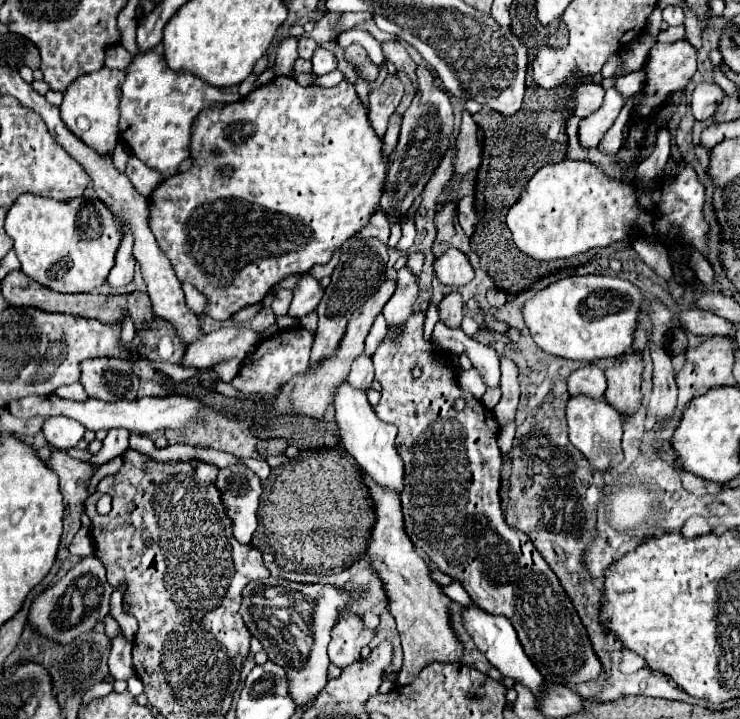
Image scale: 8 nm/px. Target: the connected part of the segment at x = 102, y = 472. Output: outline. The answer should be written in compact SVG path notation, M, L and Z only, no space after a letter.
M118 456L108 463L100 466L98 471L92 477L92 481L90 482L90 487L88 488L90 491L90 495L94 493L98 483L105 477L111 474L115 474L122 466L123 459L122 456Z

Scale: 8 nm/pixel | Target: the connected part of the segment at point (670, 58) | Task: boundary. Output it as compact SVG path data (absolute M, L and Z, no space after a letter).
M674 41L674 43L656 43L650 49L648 55L648 67L646 67L646 85L644 85L644 95L640 99L640 105L636 109L638 117L648 117L652 115L654 107L662 105L668 95L674 89L686 87L690 77L696 71L696 49L688 41Z

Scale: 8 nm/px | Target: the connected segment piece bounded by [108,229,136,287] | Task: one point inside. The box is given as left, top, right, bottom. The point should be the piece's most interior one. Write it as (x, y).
(121, 274)

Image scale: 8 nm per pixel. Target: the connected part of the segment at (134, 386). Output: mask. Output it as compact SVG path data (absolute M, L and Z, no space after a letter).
M108 357L84 361L80 383L88 397L102 401L134 401L138 391L138 377L132 373L130 363Z

